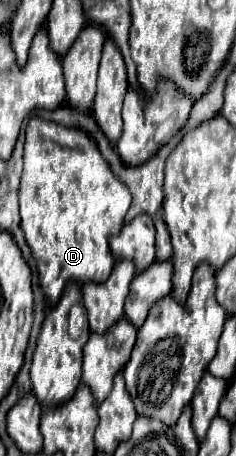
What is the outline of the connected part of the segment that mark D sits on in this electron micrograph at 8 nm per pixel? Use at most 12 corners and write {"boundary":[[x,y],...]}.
{"boundary":[[30,119],[26,243],[52,305],[102,283],[130,201],[86,133]]}

